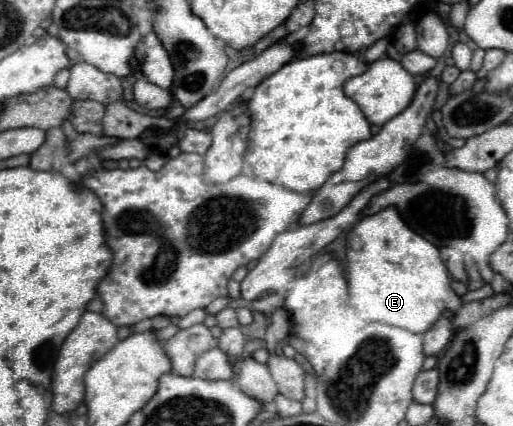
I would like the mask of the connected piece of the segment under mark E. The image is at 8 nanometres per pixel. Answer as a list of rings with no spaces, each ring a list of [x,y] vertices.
[[[393,206],[373,216],[363,216],[359,224],[347,234],[347,282],[351,306],[369,322],[383,322],[401,326],[409,332],[423,334],[443,316],[445,310],[457,312],[461,308],[461,296],[451,288],[451,276],[441,260],[441,248],[433,246],[423,236],[415,234],[397,214]]]

